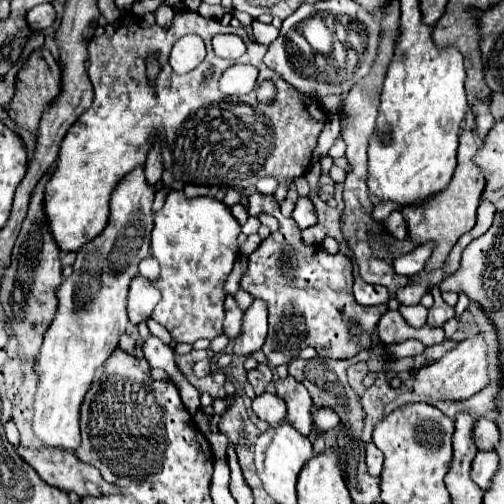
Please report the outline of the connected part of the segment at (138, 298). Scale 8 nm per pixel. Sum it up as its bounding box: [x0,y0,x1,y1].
[127,275,159,325]

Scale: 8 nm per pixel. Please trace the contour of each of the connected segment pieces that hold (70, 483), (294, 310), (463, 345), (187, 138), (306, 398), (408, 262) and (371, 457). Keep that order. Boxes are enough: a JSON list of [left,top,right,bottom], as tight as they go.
[[17,447,119,497],[241,193,387,365],[413,335,489,401],[45,11,327,251],[275,377,313,435],[395,241,435,275],[367,441,383,477]]

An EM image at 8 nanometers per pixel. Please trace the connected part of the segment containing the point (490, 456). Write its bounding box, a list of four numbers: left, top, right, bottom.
[473,451,499,491]

